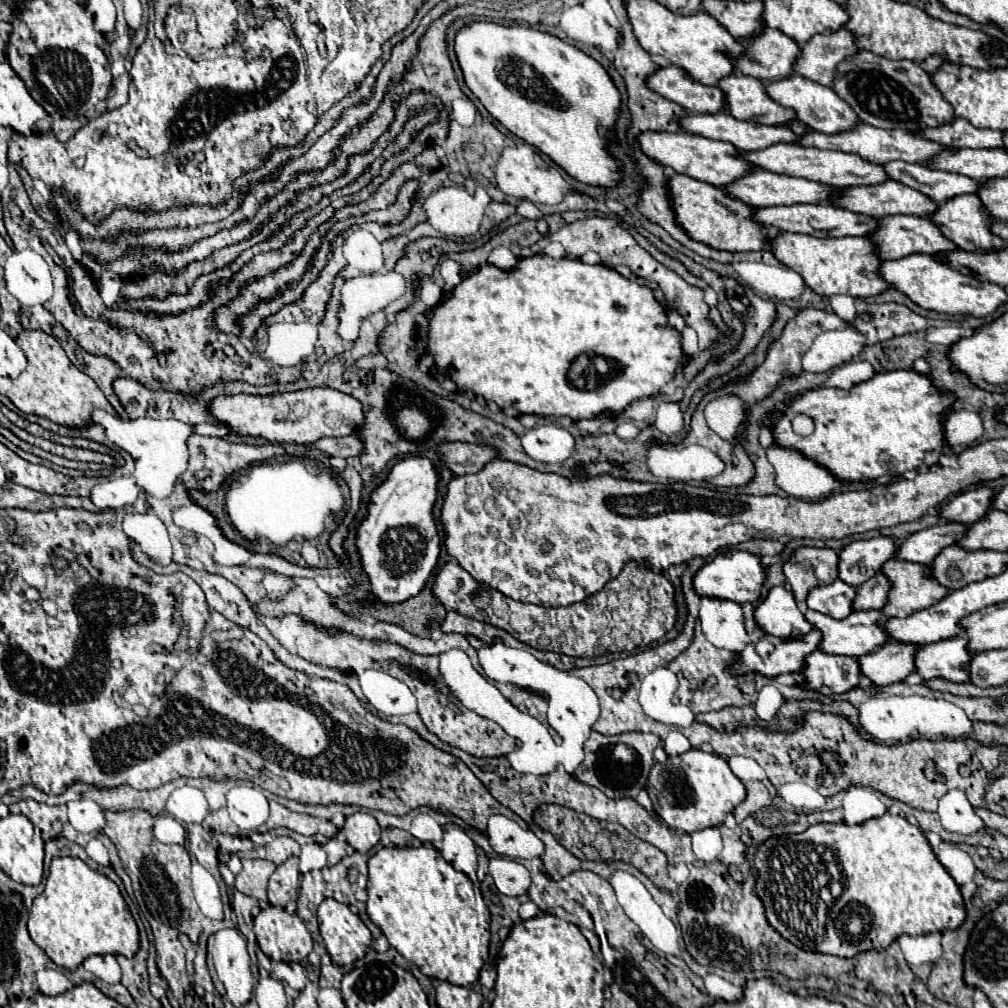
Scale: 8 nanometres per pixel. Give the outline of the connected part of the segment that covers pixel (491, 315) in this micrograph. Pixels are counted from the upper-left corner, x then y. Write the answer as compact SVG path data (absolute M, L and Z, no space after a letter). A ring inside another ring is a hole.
M546 254L522 258L522 260L518 260L518 264L512 270L500 270L500 268L488 264L484 268L464 276L460 286L456 286L454 296L434 308L434 316L430 318L430 332L428 332L428 350L434 354L434 362L440 372L454 368L454 382L462 392L470 390L476 396L484 396L488 402L496 402L500 406L500 410L516 410L514 414L538 414L538 416L554 416L554 418L570 416L574 422L578 422L582 418L598 418L598 416L604 416L610 412L620 414L634 400L656 396L676 376L676 370L682 368L688 358L682 348L680 332L676 328L670 328L670 324L668 324L668 310L660 304L660 300L656 300L654 292L648 286L644 286L632 278L626 278L620 272L616 272L614 268L604 266L604 264L590 266L590 264L584 264L582 260L572 260L572 258L554 260ZM582 352L586 352L590 358L604 356L608 366L594 374L574 374L572 376L570 374L572 362Z

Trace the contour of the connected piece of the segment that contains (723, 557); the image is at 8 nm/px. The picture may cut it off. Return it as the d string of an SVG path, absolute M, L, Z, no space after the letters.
M728 550L724 554L718 554L712 562L708 562L694 576L694 588L700 596L732 600L738 604L756 602L760 598L760 590L762 590L764 582L766 582L766 568L764 568L760 556L744 552L744 550Z

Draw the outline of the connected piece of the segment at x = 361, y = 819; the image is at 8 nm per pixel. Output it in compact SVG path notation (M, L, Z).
M356 812L352 816L346 818L344 824L344 834L348 844L356 850L356 852L368 852L372 846L378 844L380 840L380 824L378 820L368 814L368 812Z

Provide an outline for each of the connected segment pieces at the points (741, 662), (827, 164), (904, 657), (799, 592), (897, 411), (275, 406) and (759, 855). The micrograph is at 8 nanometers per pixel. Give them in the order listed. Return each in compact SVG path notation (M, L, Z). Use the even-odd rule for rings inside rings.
M812 630L802 638L792 638L792 640L784 640L778 636L766 636L760 642L750 642L744 652L738 654L736 664L732 664L732 672L734 674L746 674L746 672L758 672L764 674L768 678L786 674L786 672L802 672L806 668L806 656L812 654L814 650L818 650L822 642L822 632L820 630Z
M774 144L772 148L764 148L764 152L748 152L744 156L748 156L748 160L752 160L752 164L756 164L758 168L770 170L774 174L804 176L806 180L820 180L824 184L832 184L838 188L866 186L866 184L876 186L876 184L884 184L886 180L890 180L882 164L872 164L868 160L862 160L858 154L808 148L802 144Z
M890 640L888 644L884 644L884 648L862 656L858 664L862 674L868 676L876 686L904 682L908 674L916 672L914 658L920 648L920 644L904 644L898 640Z
M798 548L784 564L784 574L792 586L794 596L808 596L812 588L822 586L822 582L814 576L818 562L830 564L830 578L838 578L838 554L832 548Z
M892 370L892 372L880 372L872 380L860 382L850 390L842 390L842 388L810 390L800 400L794 400L784 410L782 416L774 416L772 432L774 432L776 444L804 452L804 456L828 468L836 478L844 482L858 482L858 480L866 482L866 480L876 480L892 474L902 476L904 472L918 470L922 466L926 468L938 466L938 460L946 448L944 416L948 414L954 402L956 402L956 396L948 392L940 392L928 376L918 374L914 370ZM798 414L810 416L814 420L816 432L812 436L794 434L792 418L796 418Z
M308 388L272 396L220 396L212 402L212 414L228 424L236 434L264 438L268 442L312 444L324 436L350 436L364 426L360 400L334 388Z
M890 812L858 826L816 824L802 834L770 838L758 844L754 866L756 894L764 900L768 922L800 948L852 958L868 948L888 948L902 934L956 930L966 920L958 884L942 868L922 830Z

